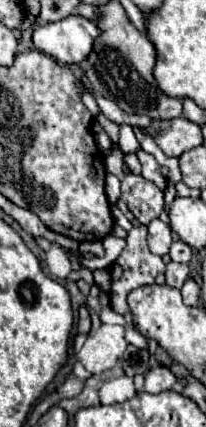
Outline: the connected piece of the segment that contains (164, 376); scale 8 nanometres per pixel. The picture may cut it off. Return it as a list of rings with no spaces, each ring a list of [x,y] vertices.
[[[157,366],[145,376],[143,390],[149,394],[159,394],[163,390],[173,390],[173,388],[177,388],[177,376],[165,366]]]

